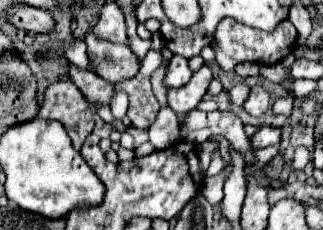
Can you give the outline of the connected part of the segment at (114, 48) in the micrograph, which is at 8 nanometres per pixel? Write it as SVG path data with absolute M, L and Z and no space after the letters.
M91 30L87 32L87 54L91 68L97 76L105 78L107 82L121 82L127 78L133 78L139 70L139 64L135 54L129 50L129 46L119 46L111 42L99 42Z

